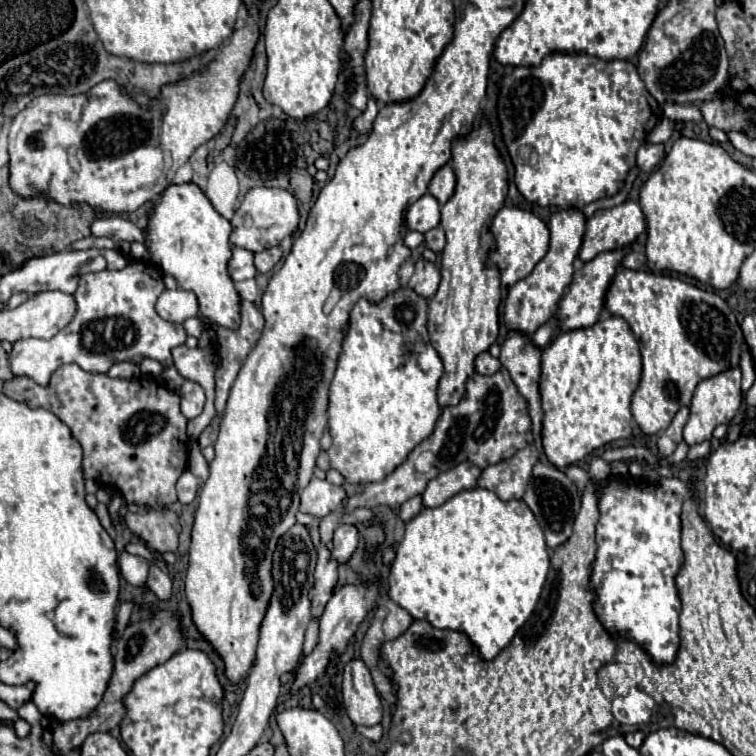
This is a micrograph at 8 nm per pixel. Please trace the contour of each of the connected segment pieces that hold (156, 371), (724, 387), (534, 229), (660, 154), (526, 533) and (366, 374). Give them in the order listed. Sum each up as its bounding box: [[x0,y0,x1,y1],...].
[[139,358,163,379],[684,368,742,444],[486,208,550,286],[638,142,664,170],[388,488,550,660],[328,286,444,486]]

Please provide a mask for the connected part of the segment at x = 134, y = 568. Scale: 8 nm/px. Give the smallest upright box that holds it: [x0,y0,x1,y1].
[118,552,150,586]

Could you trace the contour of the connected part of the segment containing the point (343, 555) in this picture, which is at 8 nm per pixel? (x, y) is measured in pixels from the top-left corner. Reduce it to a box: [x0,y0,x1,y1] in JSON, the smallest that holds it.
[332,524,358,564]

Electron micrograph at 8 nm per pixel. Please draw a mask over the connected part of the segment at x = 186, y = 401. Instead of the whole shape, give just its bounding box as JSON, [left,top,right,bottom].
[180,380,204,420]

